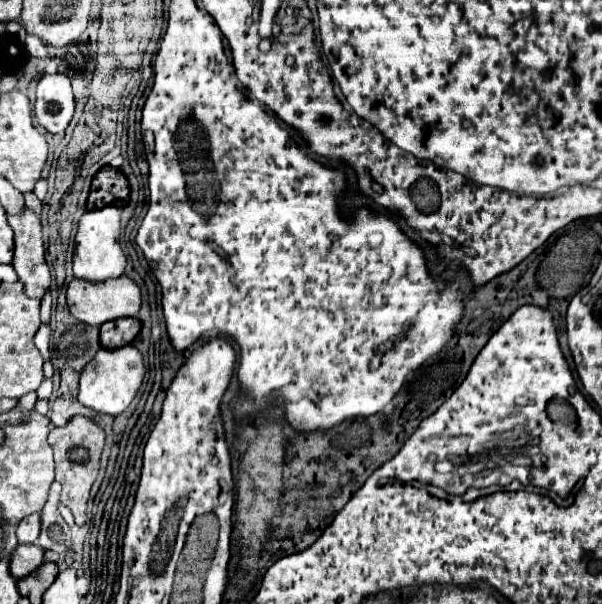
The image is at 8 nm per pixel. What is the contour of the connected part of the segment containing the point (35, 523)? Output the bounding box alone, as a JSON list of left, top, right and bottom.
[16,514,40,544]

